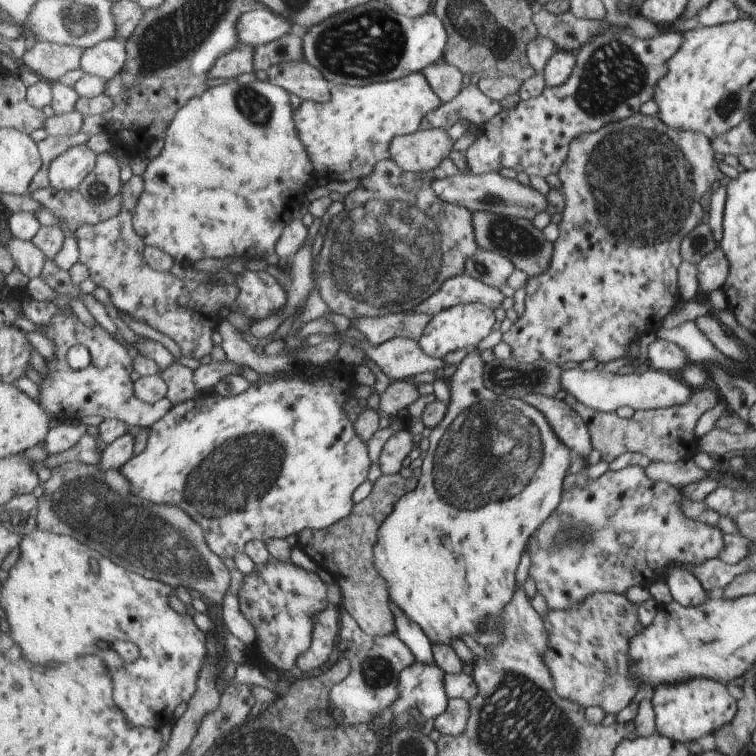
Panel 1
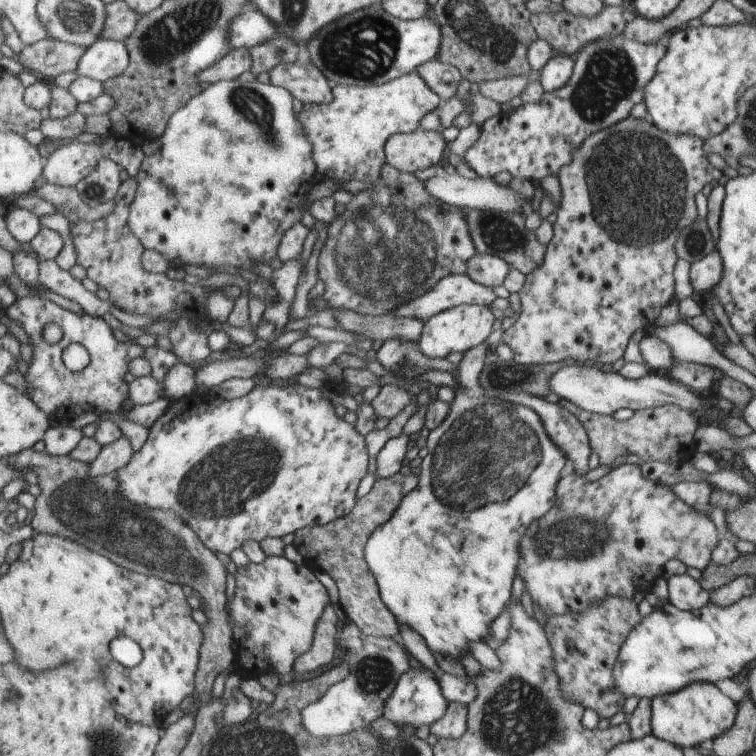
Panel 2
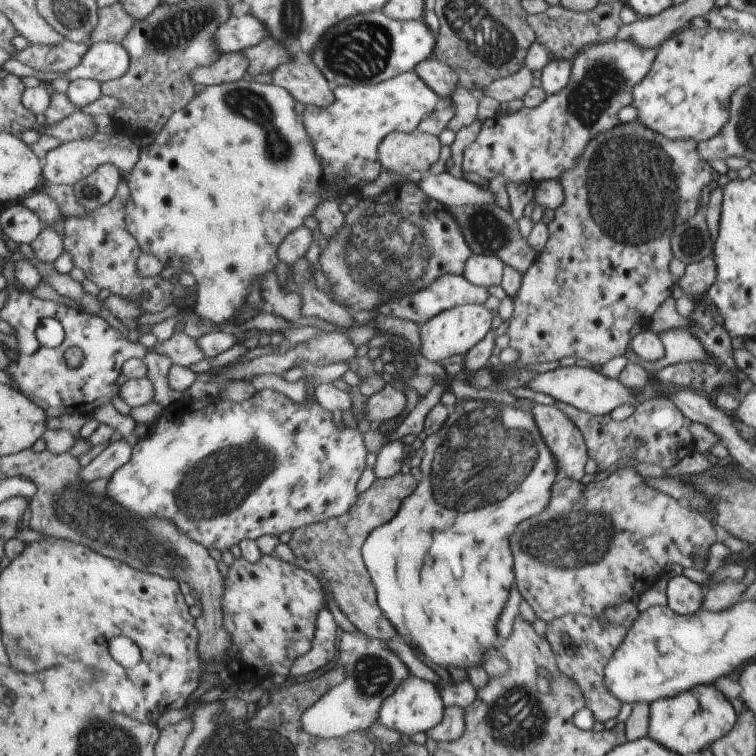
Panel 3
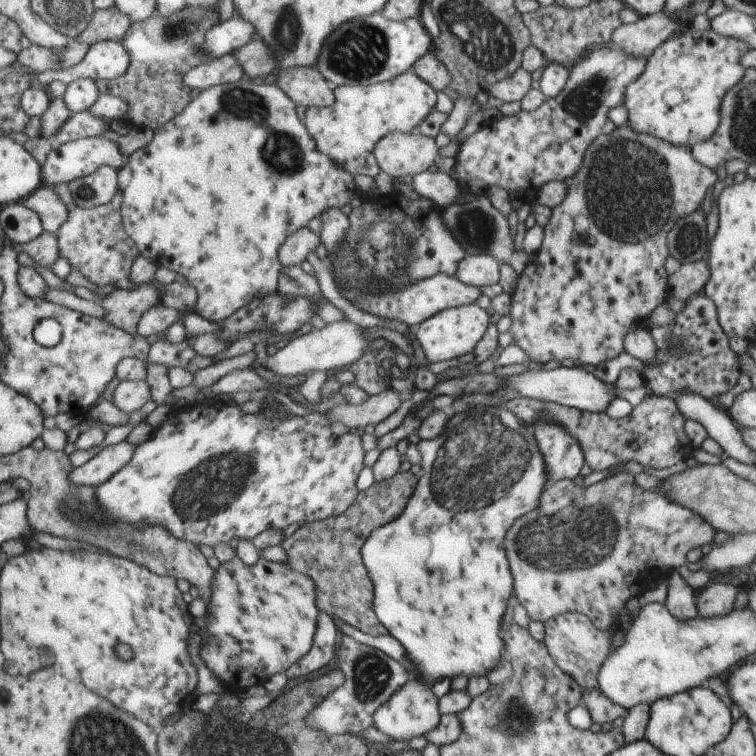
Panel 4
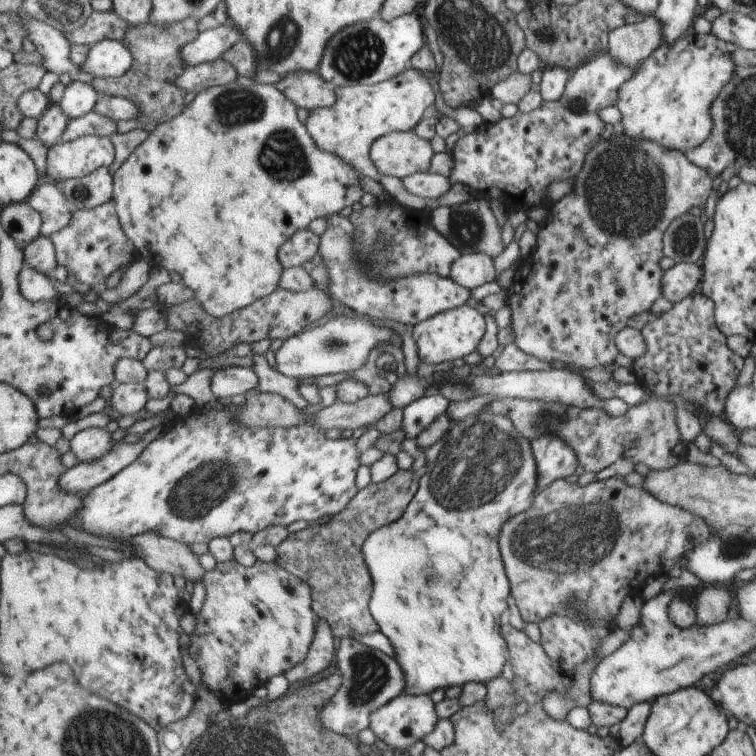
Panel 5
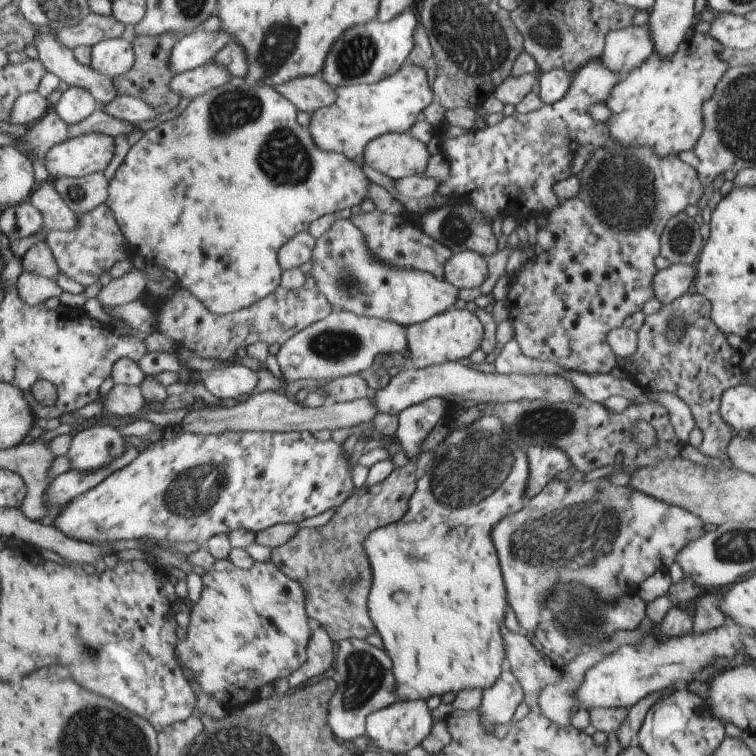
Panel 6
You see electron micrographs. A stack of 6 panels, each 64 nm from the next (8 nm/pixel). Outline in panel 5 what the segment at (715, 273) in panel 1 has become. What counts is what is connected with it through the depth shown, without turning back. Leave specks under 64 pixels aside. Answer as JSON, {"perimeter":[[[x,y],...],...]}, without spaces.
{"perimeter":[[[675,263],[672,268],[665,270],[660,279],[660,296],[667,302],[677,303],[693,292],[697,291],[697,284],[700,282],[702,269],[699,263]]]}

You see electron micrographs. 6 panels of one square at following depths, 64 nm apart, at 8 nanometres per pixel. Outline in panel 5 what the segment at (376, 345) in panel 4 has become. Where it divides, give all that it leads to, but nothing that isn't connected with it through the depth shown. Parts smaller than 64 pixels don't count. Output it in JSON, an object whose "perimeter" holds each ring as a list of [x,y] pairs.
{"perimeter":[[[379,344],[369,352],[365,363],[360,368],[357,368],[351,377],[362,383],[368,392],[368,395],[385,395],[387,390],[390,390],[390,385],[385,380],[384,368],[378,368],[377,363],[380,360],[382,353],[391,355],[396,365],[396,372],[393,377],[401,378],[406,374],[405,360],[400,347],[395,347],[389,344]]]}

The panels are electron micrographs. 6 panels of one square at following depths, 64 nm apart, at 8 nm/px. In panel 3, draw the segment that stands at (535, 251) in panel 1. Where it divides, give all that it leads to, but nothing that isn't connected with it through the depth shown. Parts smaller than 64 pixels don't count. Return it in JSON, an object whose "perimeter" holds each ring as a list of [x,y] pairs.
{"perimeter":[[[492,203],[460,205],[447,210],[447,212],[457,221],[458,228],[461,229],[462,236],[472,255],[493,254],[498,260],[503,260],[503,264],[515,269],[520,275],[523,275],[537,258],[537,252],[529,248],[526,240],[519,235],[516,221],[513,220],[509,211],[504,211]]]}

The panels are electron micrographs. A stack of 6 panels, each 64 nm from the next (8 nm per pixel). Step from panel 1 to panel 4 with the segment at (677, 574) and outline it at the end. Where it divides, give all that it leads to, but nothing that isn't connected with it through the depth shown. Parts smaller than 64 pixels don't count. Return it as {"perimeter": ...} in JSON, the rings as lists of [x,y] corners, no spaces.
{"perimeter":[[[673,572],[667,578],[668,590],[664,601],[665,608],[677,621],[695,619],[697,615],[696,605],[693,603],[695,594],[677,572]]]}

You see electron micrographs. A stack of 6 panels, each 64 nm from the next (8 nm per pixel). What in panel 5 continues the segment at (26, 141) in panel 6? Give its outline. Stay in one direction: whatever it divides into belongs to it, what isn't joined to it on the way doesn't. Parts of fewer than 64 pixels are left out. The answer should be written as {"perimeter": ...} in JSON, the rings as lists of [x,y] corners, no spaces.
{"perimeter":[[[51,104],[50,108],[38,120],[33,138],[37,138],[47,150],[62,143],[71,120],[62,112],[60,104]]]}

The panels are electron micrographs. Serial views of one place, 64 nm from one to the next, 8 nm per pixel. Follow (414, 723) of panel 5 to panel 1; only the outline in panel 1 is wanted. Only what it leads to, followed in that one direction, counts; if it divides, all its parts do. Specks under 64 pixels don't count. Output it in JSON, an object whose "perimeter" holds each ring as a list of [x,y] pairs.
{"perimeter":[[[415,661],[403,668],[398,676],[398,696],[389,705],[395,722],[418,724],[439,717],[446,710],[445,704],[449,704],[441,676],[443,672],[433,662],[425,665]]]}

